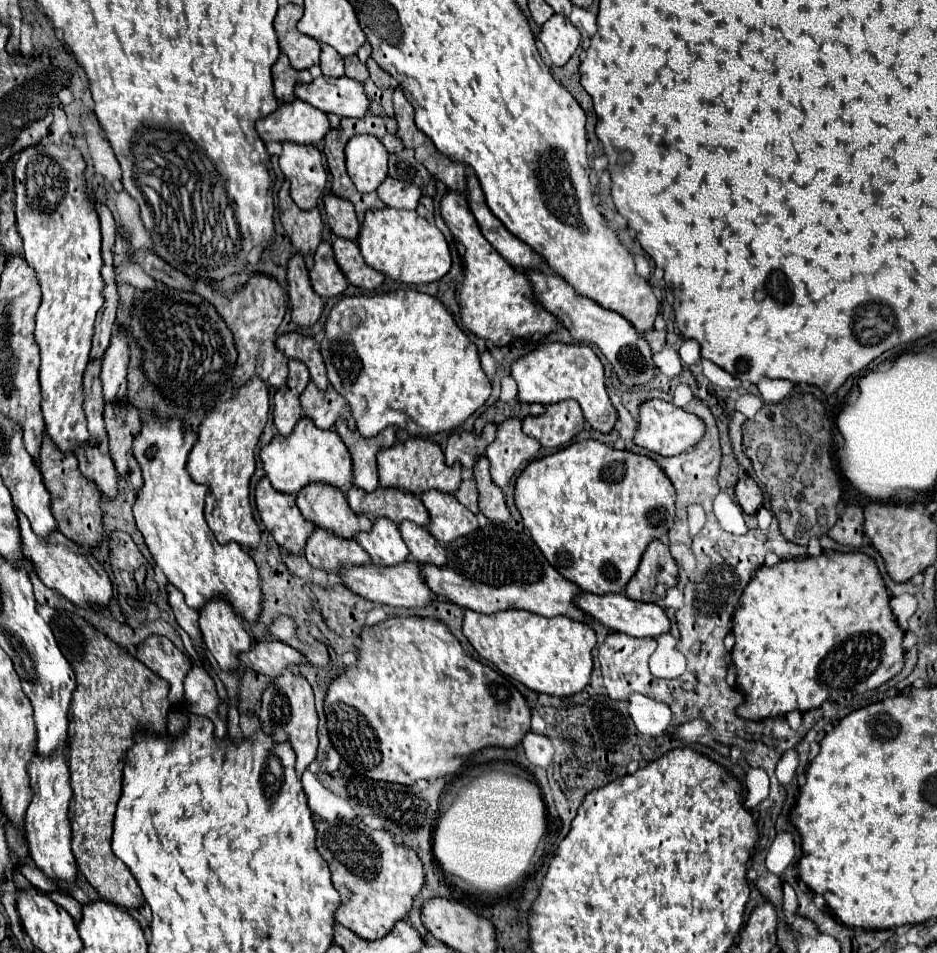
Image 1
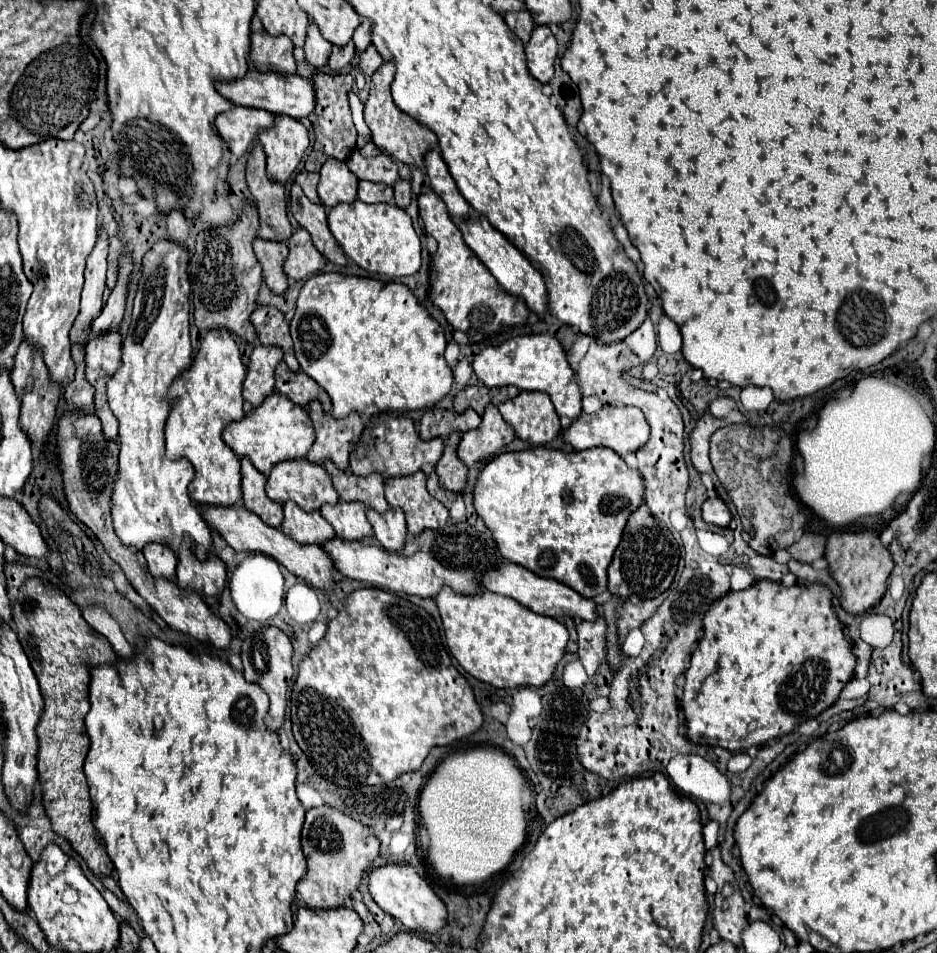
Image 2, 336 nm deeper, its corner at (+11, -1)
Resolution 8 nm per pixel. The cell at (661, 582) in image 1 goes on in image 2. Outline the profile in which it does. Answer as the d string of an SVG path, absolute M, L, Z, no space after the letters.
M643 504L627 520L623 538L607 570L609 578L607 590L613 596L621 598L655 598L671 586L677 572L677 562L679 562L679 546L675 538L667 528L657 524L649 508Z

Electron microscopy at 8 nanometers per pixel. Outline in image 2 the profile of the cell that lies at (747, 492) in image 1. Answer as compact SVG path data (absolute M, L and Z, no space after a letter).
M713 494L703 502L703 520L711 526L725 528L731 520L731 514L729 514L725 502Z

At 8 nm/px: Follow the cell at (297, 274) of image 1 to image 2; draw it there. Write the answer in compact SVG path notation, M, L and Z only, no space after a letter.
M255 238L253 240L253 250L257 260L263 266L263 278L267 282L267 286L275 292L275 294L283 294L287 288L287 276L283 272L283 262L289 254L287 244L283 242L269 242L263 238Z

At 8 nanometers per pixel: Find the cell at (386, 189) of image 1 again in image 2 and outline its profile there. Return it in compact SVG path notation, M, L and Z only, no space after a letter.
M359 180L357 186L357 198L365 204L375 204L375 202L393 202L393 188L385 184L375 184L375 182L365 182Z

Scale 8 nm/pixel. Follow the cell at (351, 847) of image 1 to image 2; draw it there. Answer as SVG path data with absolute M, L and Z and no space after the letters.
M331 806L309 808L305 814L301 848L307 858L307 874L297 882L297 892L309 908L337 908L351 902L361 874L379 854L379 840L367 826Z

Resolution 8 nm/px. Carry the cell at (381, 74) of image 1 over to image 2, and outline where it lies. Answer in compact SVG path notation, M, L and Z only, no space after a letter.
M369 44L361 54L359 54L359 68L365 72L365 76L371 76L379 66L383 64L381 54L373 44Z

